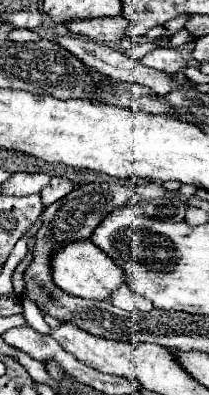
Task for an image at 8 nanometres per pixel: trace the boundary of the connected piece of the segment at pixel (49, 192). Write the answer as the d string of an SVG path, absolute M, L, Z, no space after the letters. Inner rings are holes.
M52 176L50 184L40 192L42 194L42 204L50 206L52 202L64 198L68 192L72 192L76 188L76 184L68 178L60 178L60 176Z

